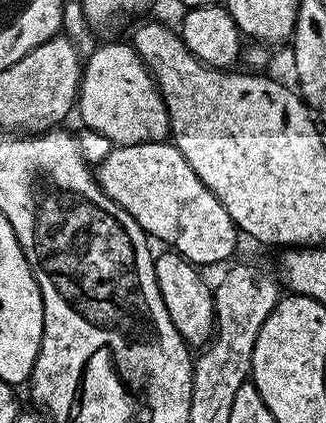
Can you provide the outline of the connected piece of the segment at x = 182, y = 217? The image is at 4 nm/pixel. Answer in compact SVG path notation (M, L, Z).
M172 141L114 145L107 160L96 163L95 177L99 188L103 188L103 192L111 196L115 204L119 204L119 208L126 210L150 239L158 238L159 241L166 242L170 251L181 254L194 266L206 268L205 266L217 266L220 262L228 263L228 258L236 252L237 238L239 239L237 225L231 216L227 216L227 208L223 208L220 200L205 187L203 180L191 172L191 164L183 160L183 152L179 152Z

